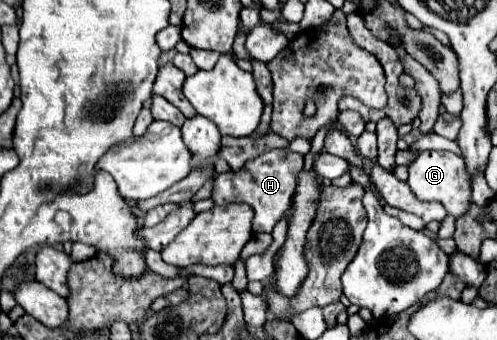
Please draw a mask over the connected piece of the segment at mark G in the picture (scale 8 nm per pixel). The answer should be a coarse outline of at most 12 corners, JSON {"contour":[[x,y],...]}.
{"contour":[[421,150],[407,166],[419,200],[459,218],[471,202],[463,158]]}

